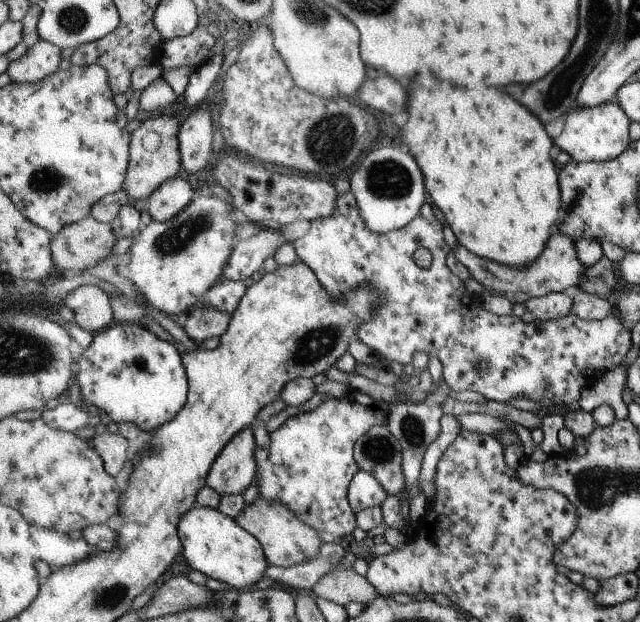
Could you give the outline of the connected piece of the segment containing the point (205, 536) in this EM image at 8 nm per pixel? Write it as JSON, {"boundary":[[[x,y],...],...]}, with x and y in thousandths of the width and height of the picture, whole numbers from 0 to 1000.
{"boundary":[[[308,812],[284,831],[280,859],[286,863],[288,895],[300,916],[355,937],[367,949],[392,945],[414,928],[420,913],[409,873],[345,820]]]}

